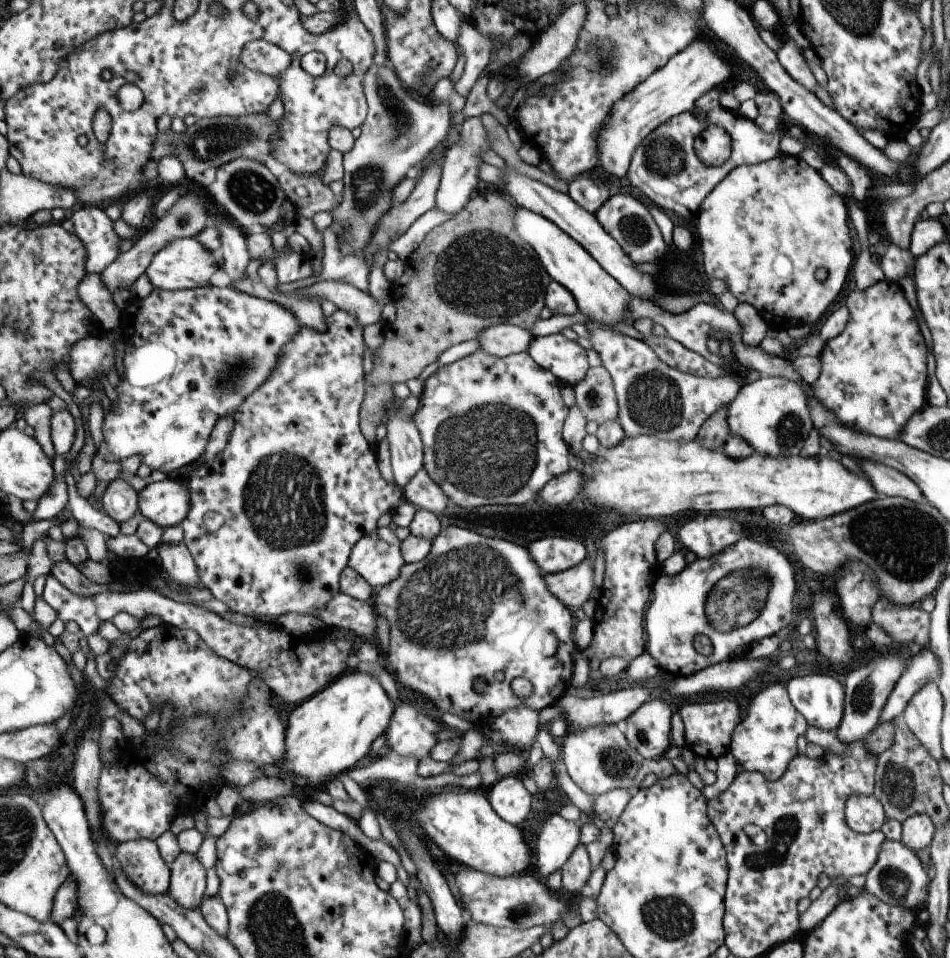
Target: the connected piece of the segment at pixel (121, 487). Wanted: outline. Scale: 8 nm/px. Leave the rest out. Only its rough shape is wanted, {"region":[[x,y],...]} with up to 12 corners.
{"region":[[116,478],[101,498],[105,514],[119,524],[140,510],[140,492]]}

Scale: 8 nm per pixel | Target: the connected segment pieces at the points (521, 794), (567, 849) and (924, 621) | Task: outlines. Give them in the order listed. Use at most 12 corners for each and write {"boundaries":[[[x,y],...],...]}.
{"boundaries":[[[517,776],[485,791],[506,823],[520,827],[531,816],[531,797]],[[545,816],[535,840],[543,881],[578,845],[580,822]],[[881,596],[870,615],[897,644],[925,647],[929,614]]]}

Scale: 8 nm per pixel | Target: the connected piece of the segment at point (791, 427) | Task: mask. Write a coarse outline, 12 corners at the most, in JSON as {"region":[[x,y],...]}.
{"region":[[781,377],[745,382],[729,436],[797,455],[813,427],[806,394]]}

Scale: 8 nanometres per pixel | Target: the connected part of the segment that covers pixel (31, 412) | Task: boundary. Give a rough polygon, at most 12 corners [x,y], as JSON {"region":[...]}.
{"region":[[46,403],[22,410],[45,452],[56,459],[52,441],[55,409]]}

